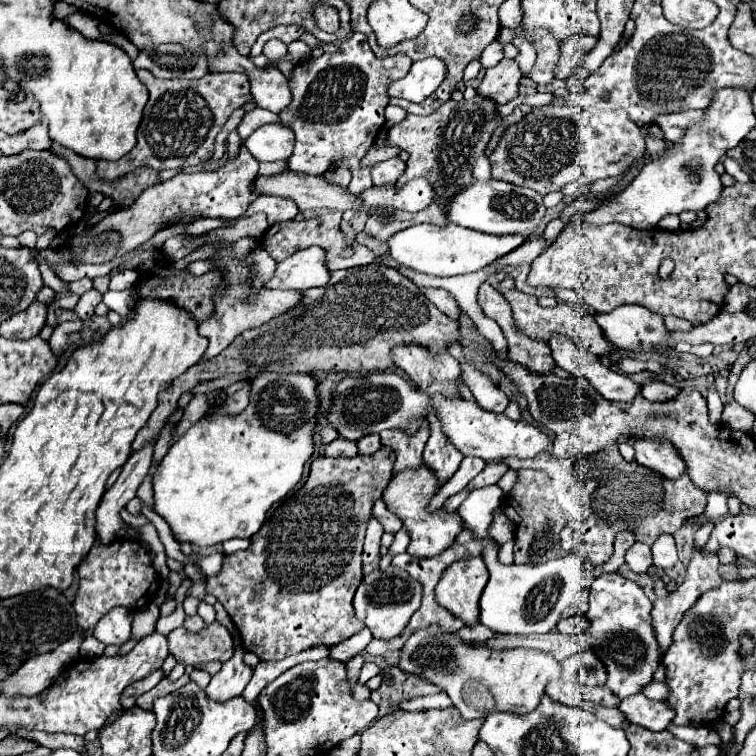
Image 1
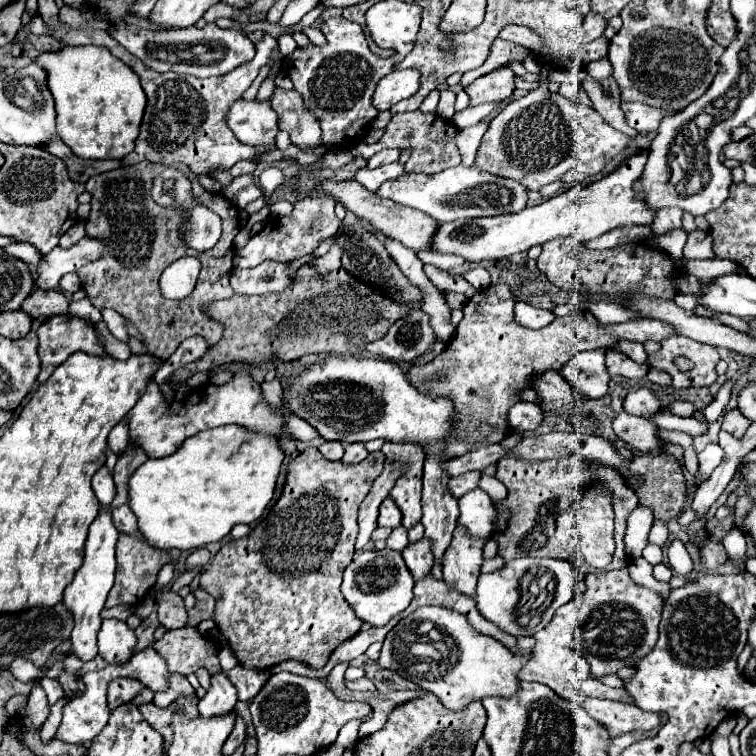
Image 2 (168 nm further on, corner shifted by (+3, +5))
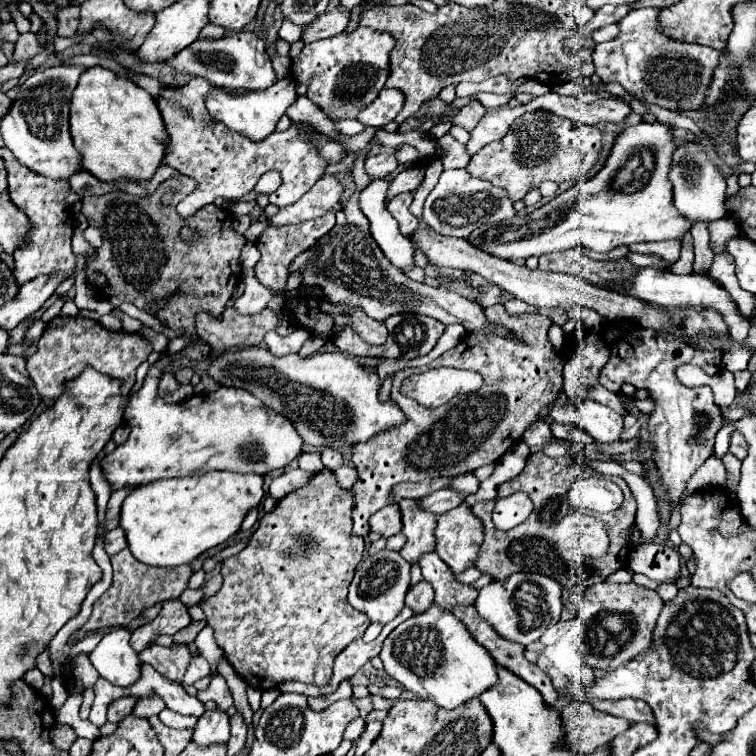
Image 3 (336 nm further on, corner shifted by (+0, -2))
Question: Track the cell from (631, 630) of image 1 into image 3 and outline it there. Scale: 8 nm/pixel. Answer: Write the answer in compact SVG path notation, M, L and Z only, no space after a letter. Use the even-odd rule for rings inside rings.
M595 583L585 591L583 609L579 619L585 627L585 649L583 657L591 669L613 671L619 663L633 659L639 651L647 649L651 643L651 631L655 629L655 619L663 609L661 597L635 583Z

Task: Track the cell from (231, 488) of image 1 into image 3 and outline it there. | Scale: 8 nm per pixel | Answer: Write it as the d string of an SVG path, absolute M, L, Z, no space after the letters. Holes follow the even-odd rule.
M209 471L183 479L165 479L163 483L149 483L147 487L137 487L127 495L121 507L119 527L125 531L127 547L139 563L151 567L177 567L189 565L203 551L225 543L233 533L239 531L243 517L263 499L263 477L239 475L229 471Z

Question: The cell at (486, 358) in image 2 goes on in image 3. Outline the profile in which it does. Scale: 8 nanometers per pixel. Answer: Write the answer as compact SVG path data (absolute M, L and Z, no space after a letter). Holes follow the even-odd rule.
M503 305L487 307L487 315L493 323L511 329L523 343L501 337L467 335L457 347L445 351L439 359L419 369L403 369L393 375L391 399L403 411L405 423L385 429L373 435L365 443L353 447L353 465L357 469L357 483L353 493L353 531L365 537L369 533L369 517L387 505L391 487L401 481L423 481L427 477L455 477L467 471L475 471L481 465L495 463L513 443L517 443L523 431L535 423L545 403L557 399L563 389L563 365L569 351L555 353L547 339L547 329L553 325L545 315L509 315ZM435 367L455 367L474 370L483 375L483 387L475 393L457 395L451 403L425 411L413 399L401 395L399 387L405 377L420 374Z

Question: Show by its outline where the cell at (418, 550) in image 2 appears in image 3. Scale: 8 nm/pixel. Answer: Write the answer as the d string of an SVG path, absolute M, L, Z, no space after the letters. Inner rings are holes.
M421 581L415 587L411 587L405 597L405 605L413 611L413 615L425 613L431 607L431 603L433 603L433 591L427 581Z

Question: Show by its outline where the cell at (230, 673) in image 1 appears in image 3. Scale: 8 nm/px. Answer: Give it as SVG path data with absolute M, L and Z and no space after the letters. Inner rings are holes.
M223 709L205 711L193 729L191 741L199 747L225 745L229 741L229 715Z

